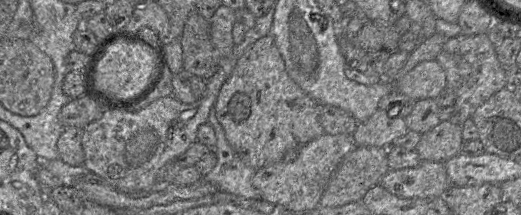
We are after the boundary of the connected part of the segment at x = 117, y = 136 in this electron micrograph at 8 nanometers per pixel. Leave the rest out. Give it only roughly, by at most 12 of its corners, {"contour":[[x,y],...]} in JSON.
{"contour":[[237,60],[204,95],[84,128],[85,168],[122,192],[151,188],[197,141]]}

